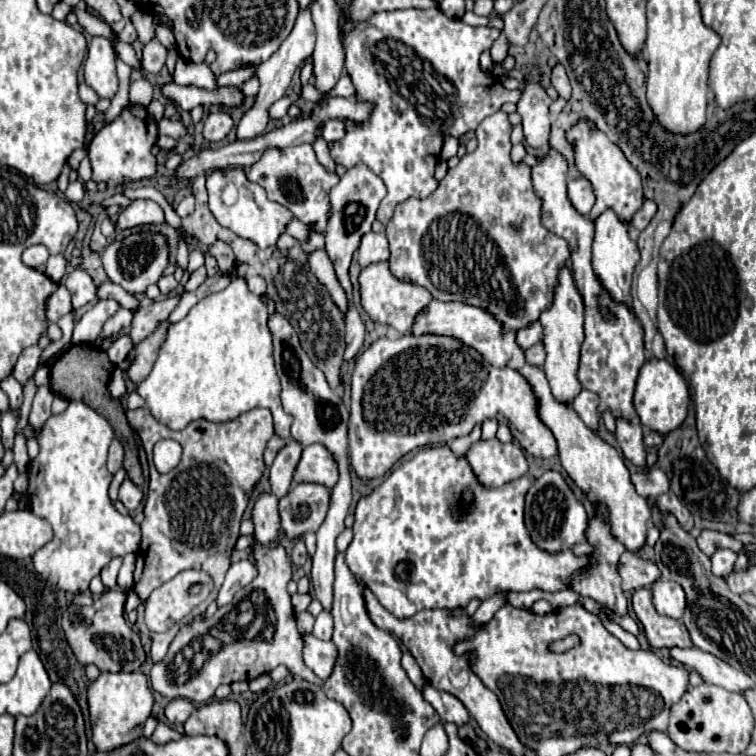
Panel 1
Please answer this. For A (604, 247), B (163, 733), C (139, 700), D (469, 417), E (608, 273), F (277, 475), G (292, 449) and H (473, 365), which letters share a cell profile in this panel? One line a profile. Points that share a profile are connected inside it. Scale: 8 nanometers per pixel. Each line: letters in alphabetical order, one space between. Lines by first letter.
A E
B
C
D H
F G

